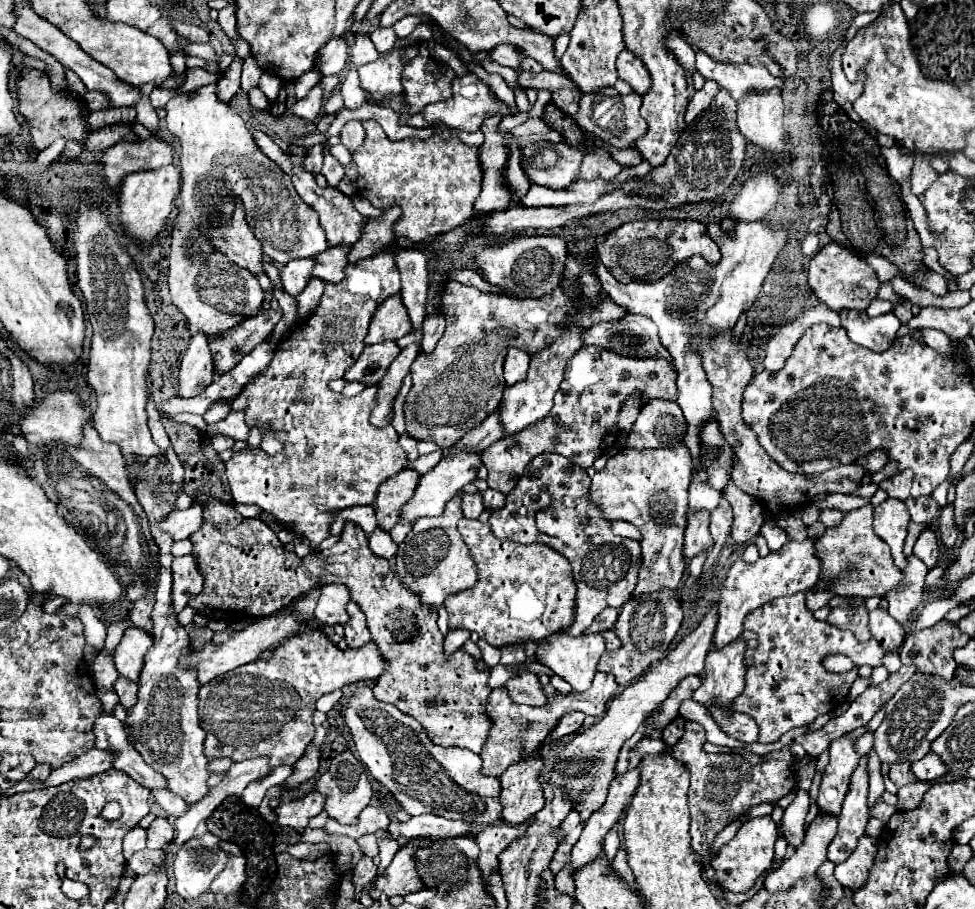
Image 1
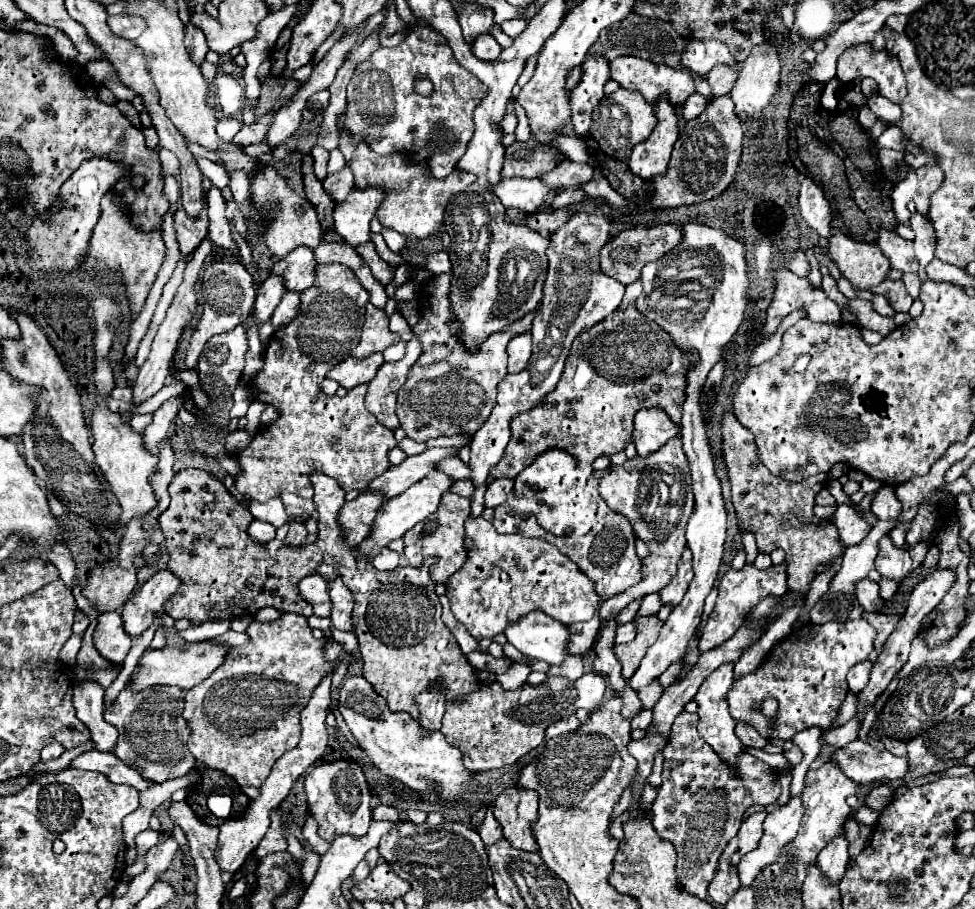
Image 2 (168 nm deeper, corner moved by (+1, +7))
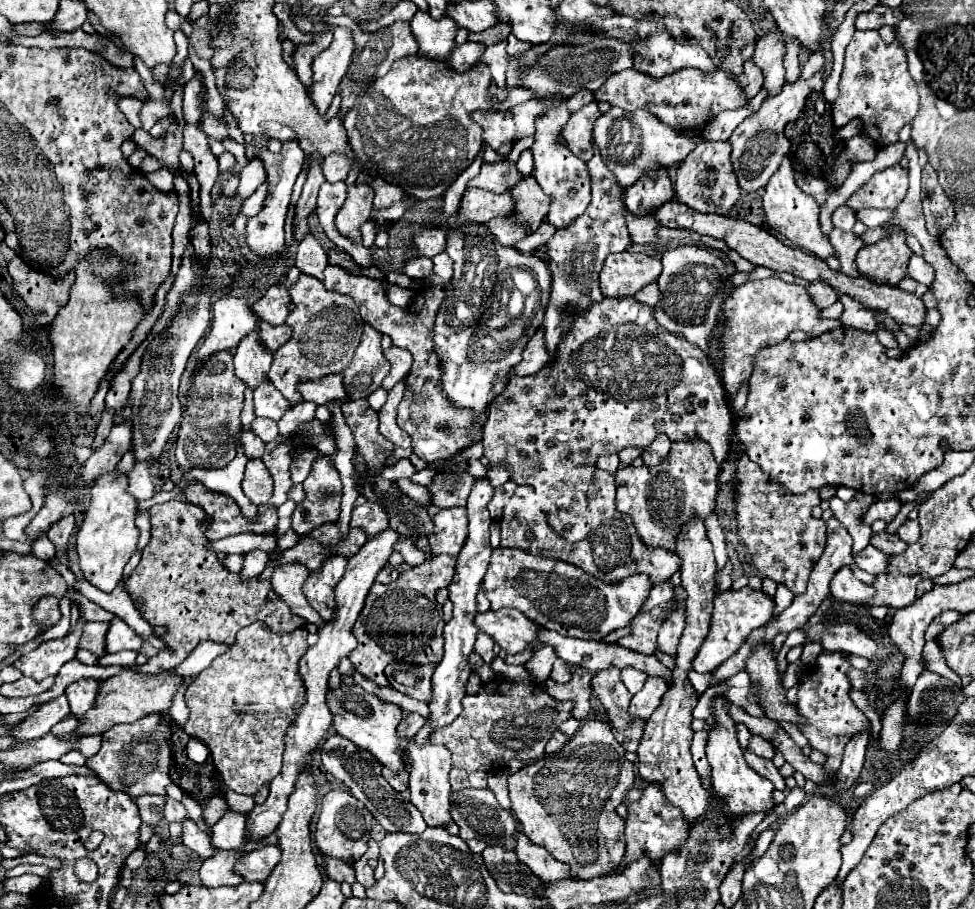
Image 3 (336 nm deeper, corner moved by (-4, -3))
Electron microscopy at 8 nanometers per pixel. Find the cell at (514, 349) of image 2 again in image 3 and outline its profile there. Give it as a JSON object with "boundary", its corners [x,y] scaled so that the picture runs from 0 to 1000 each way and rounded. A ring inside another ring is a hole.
{"boundary":[[[556,360],[548,366],[548,371],[542,375],[542,380],[535,386],[535,397],[527,404],[527,413],[539,415],[539,413],[548,413],[552,410],[558,402],[560,395],[564,395],[564,391],[560,391],[560,377],[558,377],[558,369],[556,369]]]}

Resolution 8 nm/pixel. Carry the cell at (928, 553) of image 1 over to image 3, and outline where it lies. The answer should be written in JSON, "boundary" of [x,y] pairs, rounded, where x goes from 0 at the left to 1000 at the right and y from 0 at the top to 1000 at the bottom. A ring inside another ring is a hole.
{"boundary":[[[929,571],[929,573],[919,582],[919,589],[921,589],[925,595],[929,595],[929,597],[939,597],[942,591],[944,591],[944,580],[942,580],[939,573]]]}

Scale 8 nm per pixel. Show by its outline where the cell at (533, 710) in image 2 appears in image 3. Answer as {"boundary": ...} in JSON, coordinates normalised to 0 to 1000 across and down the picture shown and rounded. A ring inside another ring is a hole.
{"boundary":[[[507,745],[496,751],[488,765],[474,769],[474,784],[457,800],[441,809],[441,817],[455,820],[464,828],[464,842],[480,850],[515,846],[525,835],[550,837],[558,828],[564,806],[585,791],[587,771],[566,769],[554,751],[527,751],[525,747]]]}

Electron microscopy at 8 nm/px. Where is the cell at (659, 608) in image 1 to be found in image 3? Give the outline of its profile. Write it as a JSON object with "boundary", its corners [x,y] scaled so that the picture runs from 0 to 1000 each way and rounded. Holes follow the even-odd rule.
{"boundary":[[[642,734],[642,736],[636,740],[636,747],[638,747],[638,751],[642,754],[642,758],[644,758],[648,765],[652,765],[652,762],[658,758],[658,754],[661,754],[663,743],[661,743],[658,738],[652,738],[652,736],[648,736],[648,734]]]}

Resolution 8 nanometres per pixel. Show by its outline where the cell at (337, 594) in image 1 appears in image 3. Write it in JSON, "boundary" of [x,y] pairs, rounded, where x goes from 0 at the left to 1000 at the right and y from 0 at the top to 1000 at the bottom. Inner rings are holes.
{"boundary":[[[295,619],[281,626],[277,635],[277,644],[281,646],[281,652],[297,668],[297,672],[302,672],[302,677],[314,681],[316,685],[328,688],[330,679],[318,668],[318,663],[310,652],[310,644],[314,635],[316,635],[316,626],[312,622]]]}

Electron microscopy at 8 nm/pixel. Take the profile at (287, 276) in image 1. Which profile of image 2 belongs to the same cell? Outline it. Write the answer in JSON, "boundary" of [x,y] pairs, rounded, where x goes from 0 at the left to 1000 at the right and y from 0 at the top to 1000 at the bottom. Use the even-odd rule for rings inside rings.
{"boundary":[[[274,305],[270,309],[270,314],[264,320],[264,331],[262,331],[262,340],[259,340],[264,358],[268,358],[270,353],[274,353],[280,347],[282,338],[288,333],[292,322],[294,322],[294,318],[292,318],[292,314],[288,314],[286,305]]]}

